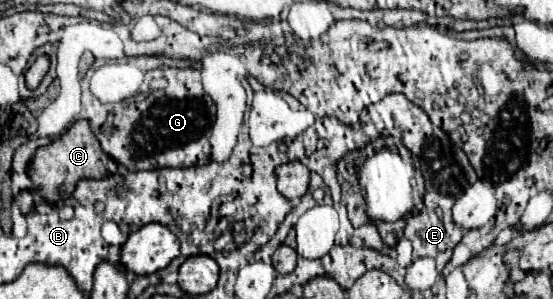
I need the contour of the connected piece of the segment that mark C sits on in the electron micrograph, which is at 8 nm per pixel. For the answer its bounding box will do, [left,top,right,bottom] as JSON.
[27,120,109,204]

